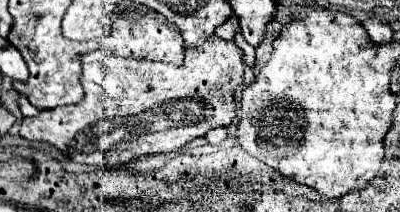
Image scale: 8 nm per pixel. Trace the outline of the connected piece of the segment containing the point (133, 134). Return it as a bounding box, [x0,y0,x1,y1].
[20,36,244,166]

